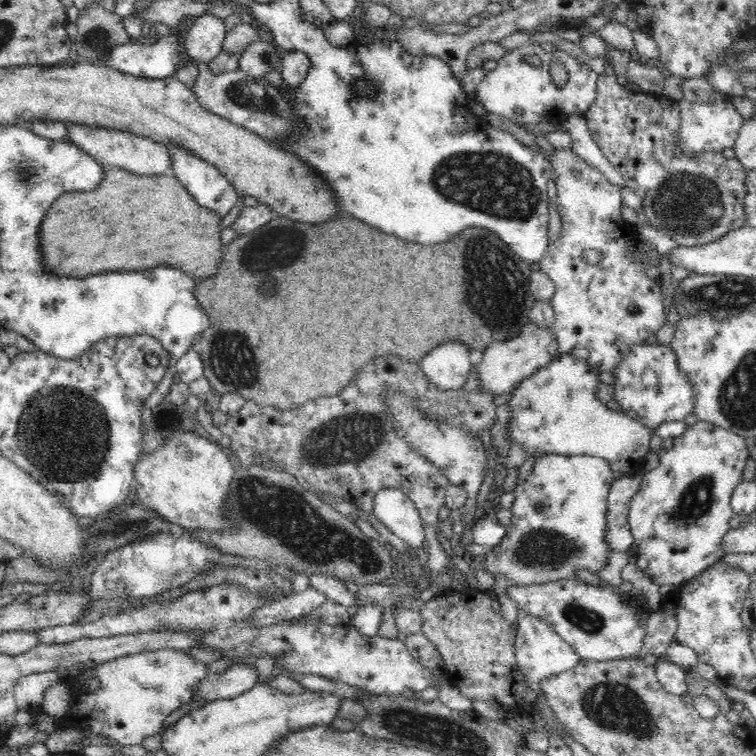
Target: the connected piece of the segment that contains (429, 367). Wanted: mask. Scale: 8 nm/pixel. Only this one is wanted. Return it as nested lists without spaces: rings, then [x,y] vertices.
[[[446,342],[422,358],[420,368],[440,390],[462,388],[473,370],[470,349],[461,342]]]

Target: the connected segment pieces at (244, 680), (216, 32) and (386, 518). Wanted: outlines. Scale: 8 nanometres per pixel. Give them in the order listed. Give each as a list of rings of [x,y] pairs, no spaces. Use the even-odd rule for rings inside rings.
[[[236,663],[222,673],[208,673],[193,694],[194,702],[214,702],[236,698],[252,688],[258,680],[256,667]]]
[[[212,14],[194,16],[190,26],[181,34],[181,42],[186,54],[194,62],[208,64],[223,49],[226,40],[224,21]]]
[[[386,488],[374,501],[375,517],[411,548],[426,547],[425,527],[416,505],[399,489]]]

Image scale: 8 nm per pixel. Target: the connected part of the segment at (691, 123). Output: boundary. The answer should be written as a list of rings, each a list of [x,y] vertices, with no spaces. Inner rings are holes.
[[[680,99],[678,105],[681,115],[680,128],[678,130],[678,147],[684,153],[688,153],[690,157],[706,154],[708,151],[722,153],[725,148],[732,147],[745,121],[732,102],[726,100],[698,104],[698,102]]]

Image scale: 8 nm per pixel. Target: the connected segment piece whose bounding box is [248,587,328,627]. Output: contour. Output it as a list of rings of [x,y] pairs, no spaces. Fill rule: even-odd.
[[[308,588],[300,593],[292,593],[258,608],[248,621],[256,627],[267,627],[274,623],[290,621],[307,616],[327,601],[327,597],[314,588]]]

